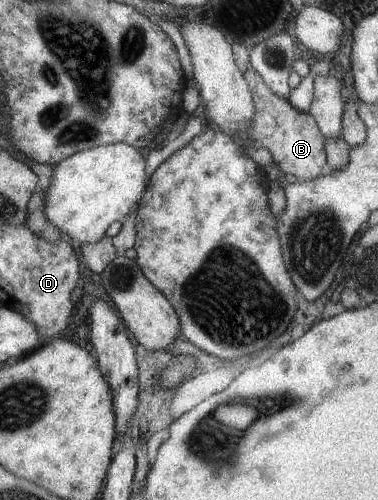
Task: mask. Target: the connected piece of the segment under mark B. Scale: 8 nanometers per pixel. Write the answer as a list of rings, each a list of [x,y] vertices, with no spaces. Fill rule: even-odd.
[[[247,68],[243,73],[247,78],[248,87],[252,91],[253,102],[256,105],[255,114],[248,128],[251,140],[255,145],[269,150],[275,160],[274,163],[284,174],[293,174],[301,181],[317,178],[322,174],[326,161],[324,148],[326,138],[313,115],[297,110],[287,98],[274,93],[253,68]]]

